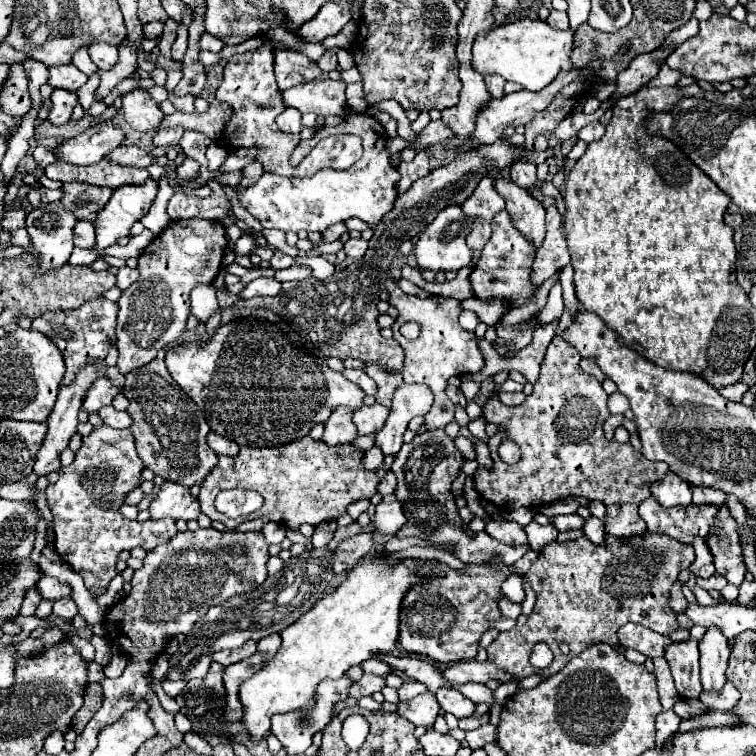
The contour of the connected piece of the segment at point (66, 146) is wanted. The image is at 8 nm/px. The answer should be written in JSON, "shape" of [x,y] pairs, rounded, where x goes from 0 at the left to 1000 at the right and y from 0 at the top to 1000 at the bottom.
{"shape":[[[131,164],[123,169],[115,169],[110,177],[102,177],[97,183],[89,183],[78,190],[73,198],[73,209],[104,220],[126,217],[139,204],[160,193],[165,177],[160,169],[149,164]]]}

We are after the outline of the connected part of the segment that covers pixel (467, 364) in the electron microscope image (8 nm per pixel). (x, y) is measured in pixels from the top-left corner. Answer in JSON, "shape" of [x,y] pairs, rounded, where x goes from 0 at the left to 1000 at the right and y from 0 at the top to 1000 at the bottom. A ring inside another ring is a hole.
{"shape":[[[522,373],[512,376],[512,384],[517,389],[517,402],[528,410],[528,418],[520,429],[520,439],[522,439],[522,450],[533,458],[538,479],[533,492],[528,495],[512,495],[509,489],[499,487],[499,484],[483,484],[483,492],[499,505],[499,532],[517,540],[517,529],[520,529],[520,519],[530,511],[530,508],[544,508],[544,505],[560,505],[565,508],[573,521],[575,521],[575,532],[570,537],[570,542],[562,548],[562,563],[565,569],[581,569],[589,566],[597,556],[599,556],[599,542],[602,537],[597,534],[597,529],[589,524],[589,511],[591,503],[597,497],[610,497],[618,492],[636,492],[642,484],[642,474],[636,471],[636,466],[631,463],[631,452],[628,444],[618,437],[612,437],[604,426],[604,413],[610,413],[607,407],[607,397],[599,394],[586,394],[586,392],[567,392],[567,394],[554,394],[554,392],[544,392],[528,384],[528,378]],[[536,426],[552,426],[557,431],[554,447],[549,450],[538,450],[528,434]]]}

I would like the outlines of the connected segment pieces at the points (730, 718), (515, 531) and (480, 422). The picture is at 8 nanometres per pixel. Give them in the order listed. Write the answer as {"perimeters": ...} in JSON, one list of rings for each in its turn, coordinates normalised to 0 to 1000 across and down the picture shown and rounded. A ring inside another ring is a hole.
{"perimeters":[[[[930,942],[919,950],[911,950],[911,952],[901,952],[901,960],[898,960],[894,971],[911,968],[911,966],[919,966],[919,963],[930,963],[930,960],[967,960],[967,958],[975,958],[975,947],[967,942],[967,944],[954,944],[954,942]]],[[[647,688],[642,696],[642,704],[647,704],[655,714],[668,717],[668,720],[687,720],[697,714],[697,704],[694,696],[684,693],[684,690],[673,690],[673,688]]],[[[634,550],[631,556],[626,556],[626,558],[620,558],[620,561],[618,561],[618,566],[626,571],[626,577],[628,577],[628,579],[634,579],[634,582],[644,585],[647,579],[644,579],[644,574],[642,574],[642,563],[644,563],[642,550]]]]}

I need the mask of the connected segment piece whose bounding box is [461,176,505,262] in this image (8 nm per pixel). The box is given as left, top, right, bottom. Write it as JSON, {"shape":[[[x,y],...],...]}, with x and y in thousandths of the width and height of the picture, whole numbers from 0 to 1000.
{"shape":[[[642,233],[634,241],[634,246],[628,249],[628,254],[623,257],[623,262],[618,262],[618,267],[610,270],[612,283],[623,291],[623,307],[618,310],[618,323],[626,331],[626,344],[628,347],[636,339],[639,325],[649,315],[649,291],[652,291],[652,286],[665,275],[668,275],[665,259],[660,259],[657,251],[652,249],[652,235],[649,233]]]}

